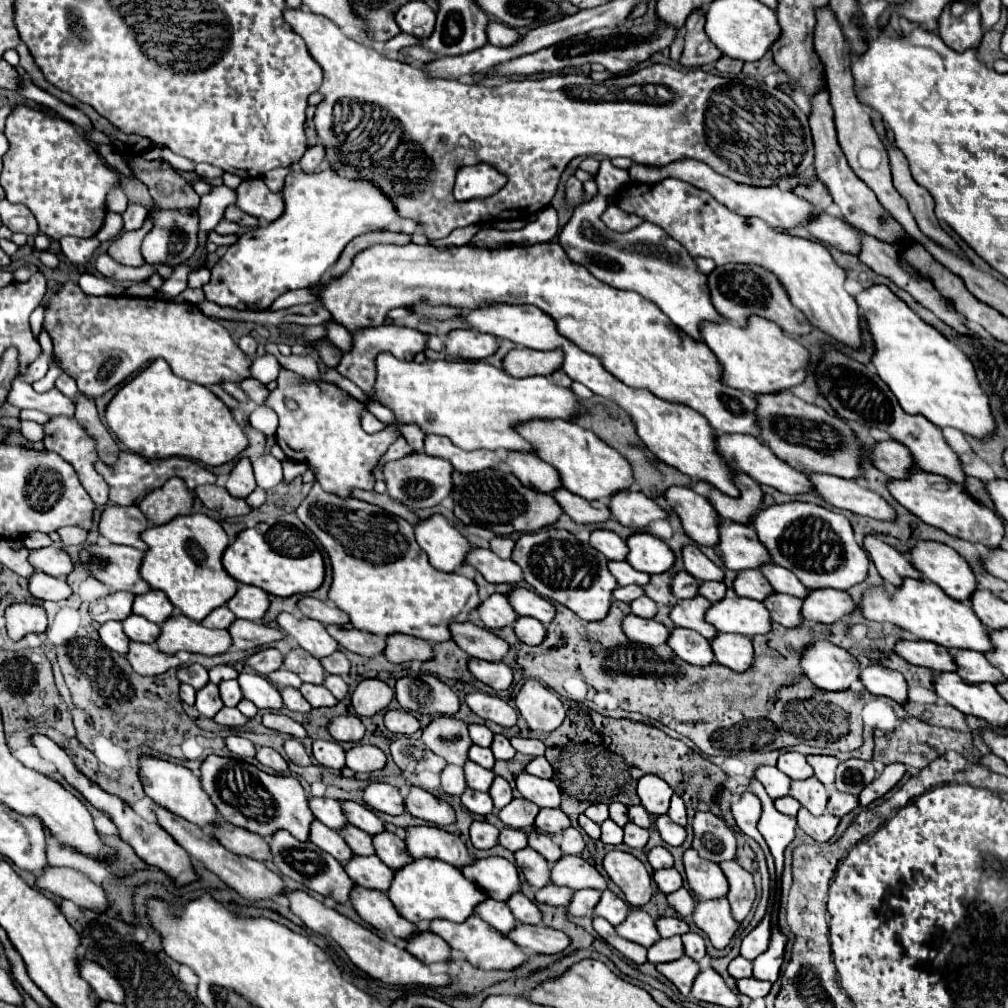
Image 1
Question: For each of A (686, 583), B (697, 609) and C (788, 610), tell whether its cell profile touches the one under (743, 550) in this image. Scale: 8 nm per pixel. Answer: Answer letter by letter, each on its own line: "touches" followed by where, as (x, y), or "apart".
A: apart
B: apart
C: apart

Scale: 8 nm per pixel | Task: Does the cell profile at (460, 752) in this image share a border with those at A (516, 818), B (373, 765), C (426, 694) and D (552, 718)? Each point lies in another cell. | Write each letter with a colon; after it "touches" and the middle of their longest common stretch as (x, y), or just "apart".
A: apart
B: apart
C: touches (444, 715)
D: apart

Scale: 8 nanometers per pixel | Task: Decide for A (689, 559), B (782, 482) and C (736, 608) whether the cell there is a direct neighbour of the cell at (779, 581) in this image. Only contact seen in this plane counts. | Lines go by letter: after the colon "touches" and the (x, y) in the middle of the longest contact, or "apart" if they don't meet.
A: apart
B: apart
C: apart

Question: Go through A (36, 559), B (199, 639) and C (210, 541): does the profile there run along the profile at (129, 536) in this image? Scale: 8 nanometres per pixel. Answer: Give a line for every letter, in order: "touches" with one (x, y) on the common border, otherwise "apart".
A: apart
B: apart
C: touches (142, 539)

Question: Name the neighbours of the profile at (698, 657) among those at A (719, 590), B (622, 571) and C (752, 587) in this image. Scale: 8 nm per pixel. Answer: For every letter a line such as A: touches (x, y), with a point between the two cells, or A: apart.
A: apart
B: apart
C: apart

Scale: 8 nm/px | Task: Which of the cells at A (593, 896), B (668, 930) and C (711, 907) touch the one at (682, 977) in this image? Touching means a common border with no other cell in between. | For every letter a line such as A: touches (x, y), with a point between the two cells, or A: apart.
A: apart
B: apart
C: apart

